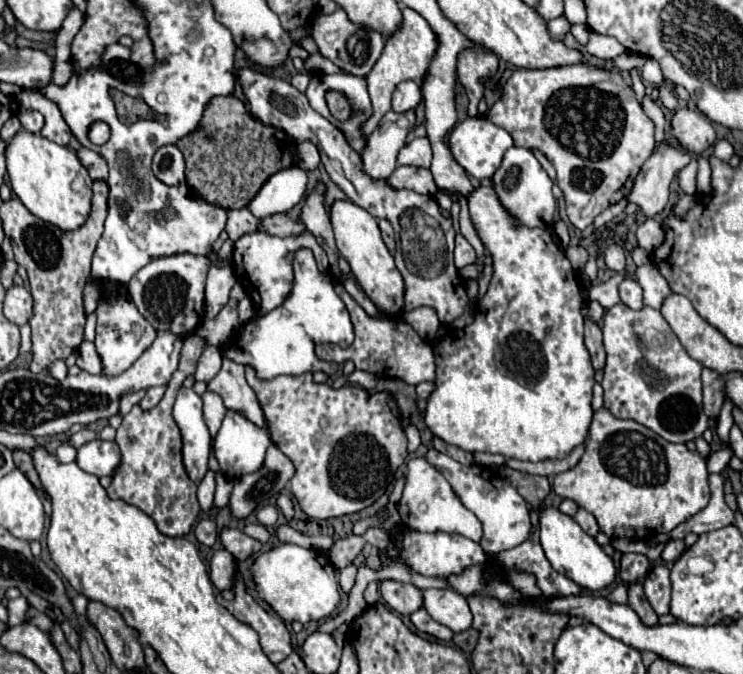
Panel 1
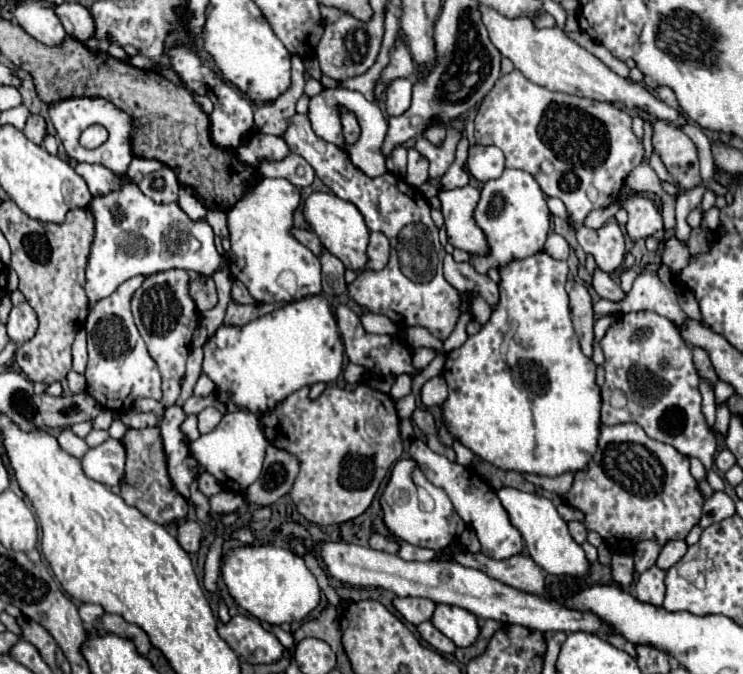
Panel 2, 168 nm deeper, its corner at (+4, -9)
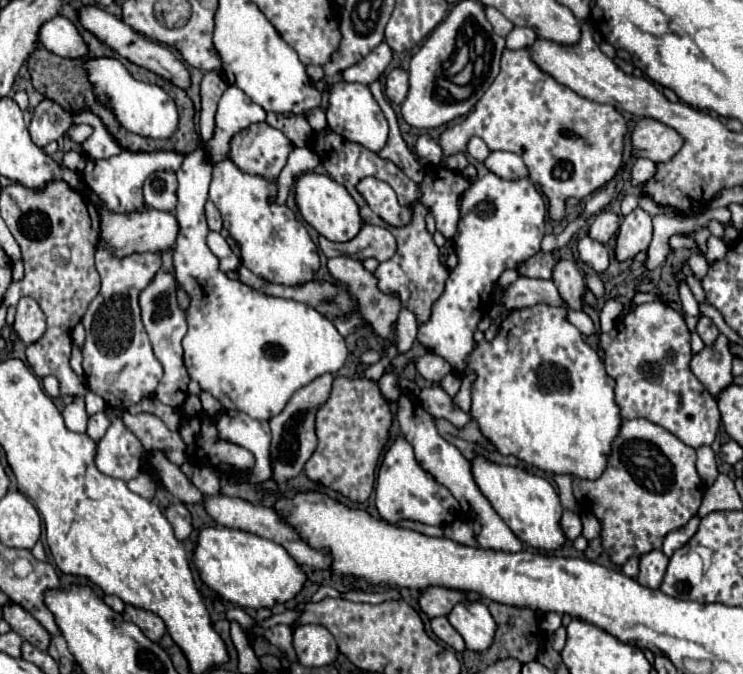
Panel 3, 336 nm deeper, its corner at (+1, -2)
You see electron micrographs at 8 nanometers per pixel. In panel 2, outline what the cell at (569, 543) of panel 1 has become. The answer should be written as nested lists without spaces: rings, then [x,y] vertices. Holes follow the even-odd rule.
[[[502,486],[500,490],[496,490],[496,496],[500,500],[500,504],[506,508],[510,522],[514,524],[514,528],[522,534],[522,540],[530,552],[530,558],[546,572],[554,574],[554,576],[572,576],[572,578],[580,578],[588,574],[588,560],[584,556],[584,550],[580,548],[580,544],[576,544],[572,540],[572,536],[568,534],[568,526],[566,522],[560,518],[560,514],[556,512],[554,504],[536,492],[522,492],[510,486]]]

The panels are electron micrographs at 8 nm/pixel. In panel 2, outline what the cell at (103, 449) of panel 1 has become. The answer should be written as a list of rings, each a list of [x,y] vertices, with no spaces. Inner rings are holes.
[[[108,438],[104,444],[90,448],[82,458],[82,468],[88,478],[106,484],[118,486],[124,478],[126,450],[124,444],[116,438]]]

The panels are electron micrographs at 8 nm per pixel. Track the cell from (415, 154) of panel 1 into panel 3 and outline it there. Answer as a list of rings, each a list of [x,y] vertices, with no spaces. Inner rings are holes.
[[[505,49],[503,57],[501,57],[501,73],[495,77],[491,87],[477,101],[473,113],[469,113],[461,123],[447,127],[437,137],[437,143],[443,149],[441,167],[445,167],[447,157],[465,151],[467,141],[473,135],[481,137],[491,151],[501,149],[501,151],[517,153],[529,169],[529,179],[533,183],[537,183],[541,187],[541,191],[549,197],[549,217],[561,219],[565,213],[567,197],[583,199],[583,197],[591,195],[593,191],[601,189],[605,183],[609,183],[615,177],[615,173],[623,161],[623,143],[625,143],[625,135],[627,135],[627,121],[613,105],[593,103],[593,101],[577,95],[569,87],[559,85],[553,77],[543,73],[531,61],[527,49],[519,49],[519,51]]]

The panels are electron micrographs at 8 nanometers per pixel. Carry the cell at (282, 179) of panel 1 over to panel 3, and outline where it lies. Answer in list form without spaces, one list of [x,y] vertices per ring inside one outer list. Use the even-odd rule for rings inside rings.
[[[231,159],[215,165],[209,199],[223,217],[223,227],[239,243],[241,263],[261,279],[279,285],[303,285],[321,267],[319,251],[305,225],[287,205],[277,203],[277,181],[241,171]]]

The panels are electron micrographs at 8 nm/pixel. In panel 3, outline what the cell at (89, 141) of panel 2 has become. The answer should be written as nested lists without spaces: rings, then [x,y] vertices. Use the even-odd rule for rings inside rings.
[[[73,125],[73,127],[69,129],[69,137],[71,137],[75,143],[85,141],[91,133],[93,133],[93,127],[91,127],[91,125]]]

